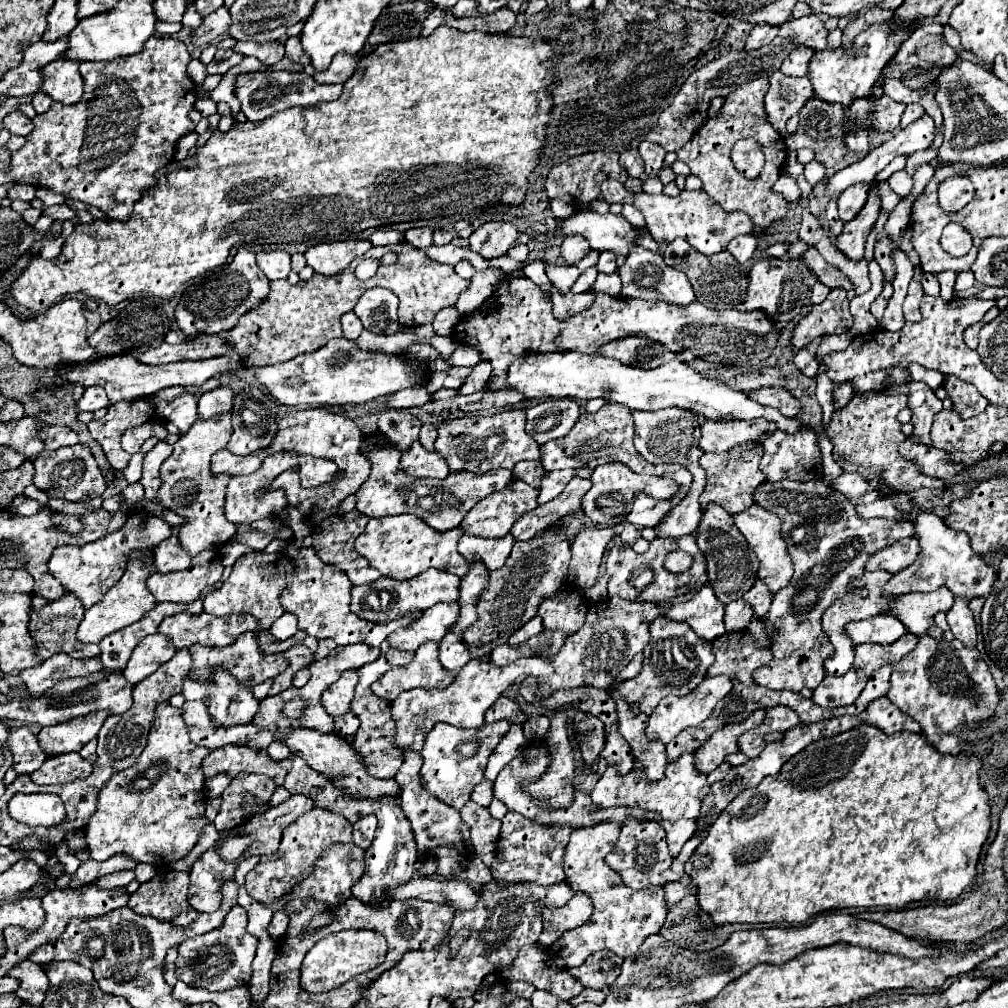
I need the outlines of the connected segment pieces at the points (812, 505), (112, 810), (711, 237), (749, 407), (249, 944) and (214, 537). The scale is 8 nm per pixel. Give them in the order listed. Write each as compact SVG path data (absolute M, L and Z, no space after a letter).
M822 480L764 482L756 490L754 500L782 520L782 536L794 562L790 584L774 594L772 606L764 616L766 628L774 632L774 658L754 672L754 680L772 690L814 690L826 676L824 660L834 654L834 646L822 632L820 618L824 610L832 606L834 600L848 594L850 580L862 576L866 560L876 550L904 536L912 536L914 526L890 518L864 520L854 512L854 506L846 496L834 492Z
M168 702L160 704L152 720L148 744L140 754L140 758L134 762L134 766L114 774L98 796L98 810L90 818L84 832L88 848L94 852L94 860L104 862L116 854L126 854L136 862L154 864L154 866L166 866L176 860L182 860L196 846L198 834L208 824L204 816L206 804L198 804L206 798L200 764L208 754L210 754L208 748L202 748L190 740L186 722L182 720L182 710L172 708Z
M604 180L602 182L602 198L608 204L632 204L636 206L644 218L646 226L652 234L652 238L662 244L662 242L672 242L676 238L684 238L690 246L694 246L698 252L712 256L716 252L726 250L728 242L740 234L750 234L754 230L754 224L744 212L724 212L718 202L714 202L704 190L684 190L676 198L670 198L666 194L630 194L620 182L616 180Z
M562 352L562 354L528 354L528 358L516 360L508 370L508 384L522 392L528 400L546 400L546 398L576 398L576 400L590 400L590 398L606 398L608 402L618 402L628 406L630 410L646 410L656 412L664 408L682 408L690 410L698 416L710 420L754 420L764 418L774 422L778 430L786 434L794 434L802 430L802 422L796 418L782 416L776 408L762 406L754 402L746 392L732 390L720 380L706 378L688 364L672 360L652 370L634 368L622 364L614 358L606 356L592 356L580 352Z
M236 904L226 914L226 920L222 922L220 928L186 940L178 948L178 958L176 958L178 980L186 982L188 986L206 988L208 992L222 992L234 986L248 984L252 976L252 960L256 956L258 938L248 934L246 922L248 922L246 910Z
M220 414L210 420L198 420L180 440L174 444L172 456L162 464L162 488L158 492L160 504L166 504L172 512L180 514L186 524L180 528L180 544L188 550L190 556L200 554L202 550L212 550L232 540L238 532L238 524L232 524L224 516L224 498L230 476L212 476L210 458L220 448L226 448L232 436L230 414Z

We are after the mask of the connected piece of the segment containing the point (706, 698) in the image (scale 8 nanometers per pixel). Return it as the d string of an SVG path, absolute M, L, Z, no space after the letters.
M714 676L714 678L706 678L694 692L690 692L690 696L666 696L658 706L656 710L652 712L650 716L650 722L648 722L648 728L646 728L646 736L652 738L652 740L658 740L662 744L668 744L674 736L678 736L684 728L690 728L690 726L698 726L702 724L710 712L714 710L714 706L732 690L732 680L726 678L726 676Z

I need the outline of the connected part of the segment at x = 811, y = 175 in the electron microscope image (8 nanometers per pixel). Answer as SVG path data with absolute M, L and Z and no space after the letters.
M814 160L814 162L804 166L804 178L808 180L808 184L816 186L816 184L820 184L824 180L824 176L826 176L826 168L820 162Z

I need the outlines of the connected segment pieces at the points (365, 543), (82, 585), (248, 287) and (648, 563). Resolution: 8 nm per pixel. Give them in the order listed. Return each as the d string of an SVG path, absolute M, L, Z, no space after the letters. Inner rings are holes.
M414 514L384 516L384 518L372 518L368 522L364 534L360 534L358 540L354 542L354 548L382 576L388 576L394 580L414 578L428 568L438 568L438 570L456 574L460 578L468 572L468 562L458 552L458 540L462 534L464 534L462 528L438 532Z
M132 514L132 516L128 516L128 522L124 524L122 530L112 532L92 544L76 546L76 548L58 546L48 562L48 568L50 568L50 574L54 578L58 578L66 590L76 594L84 602L84 608L90 608L110 590L110 586L114 586L122 578L130 550L146 548L150 544L160 544L162 540L166 540L170 536L172 536L172 526L164 524L162 518Z
M240 246L238 254L234 256L234 260L228 266L202 278L200 282L190 284L184 290L184 294L176 306L176 322L188 338L194 338L198 334L226 332L226 330L234 328L234 324L238 322L240 316L254 310L268 294L270 294L270 280L260 272L260 268L254 260L254 252Z
M692 534L676 538L676 540L672 540L672 538L656 538L656 540L650 542L650 548L644 554L636 554L626 544L618 544L616 554L612 554L612 550L610 550L610 554L606 558L606 568L608 568L608 574L610 574L608 596L622 596L622 598L628 598L628 600L634 600L634 602L678 604L678 602L690 600L690 596L694 596L694 592L698 592L698 588L708 584L706 558L702 556L702 552L700 552L700 548L696 544L696 538ZM674 550L684 550L684 552L694 556L694 566L688 572L670 574L668 570L662 568L664 558Z

